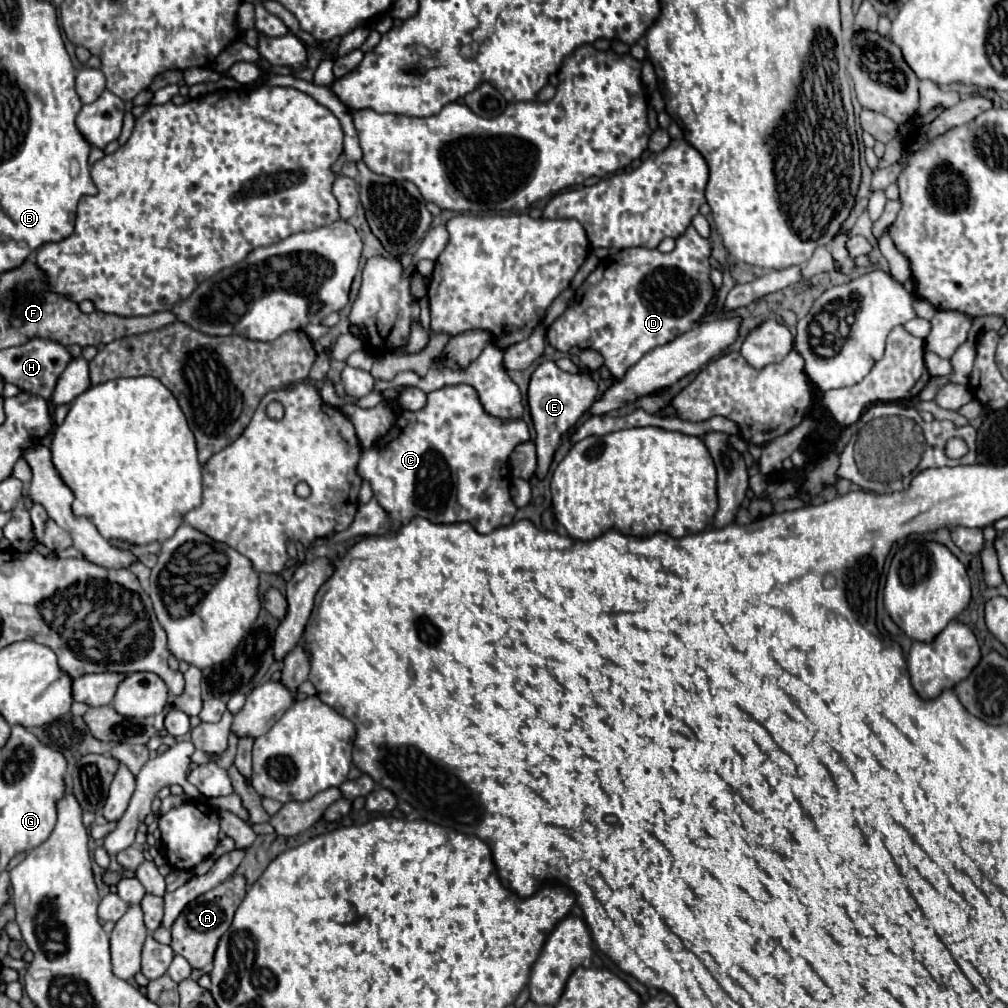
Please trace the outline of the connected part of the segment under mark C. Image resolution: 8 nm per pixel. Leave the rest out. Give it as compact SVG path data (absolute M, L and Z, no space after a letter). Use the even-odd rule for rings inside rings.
M460 384L460 386L446 386L446 388L440 388L440 390L428 394L428 404L426 404L424 410L400 414L398 420L396 420L396 424L394 424L394 428L392 428L378 444L374 444L372 448L368 448L368 450L362 452L362 458L360 458L360 464L358 464L358 474L360 474L364 480L368 480L368 482L372 484L372 492L374 492L378 504L380 504L380 506L386 510L386 514L390 516L390 532L396 532L398 528L406 526L412 518L422 516L422 518L426 518L426 520L430 520L430 522L434 522L434 524L468 522L468 524L472 524L472 528L474 528L476 532L486 534L486 532L492 532L494 528L504 528L506 524L512 524L512 518L514 518L514 514L516 514L516 506L514 506L512 496L510 496L510 480L508 480L508 478L510 478L510 468L508 468L508 458L510 458L510 454L514 452L514 448L516 448L518 444L524 444L524 442L530 442L530 440L532 440L532 438L530 438L530 430L528 430L528 426L526 426L524 420L502 422L502 420L498 420L498 418L486 414L484 408L482 408L482 404L478 402L478 396L476 396L476 392L474 392L472 386L466 386L466 384Z

